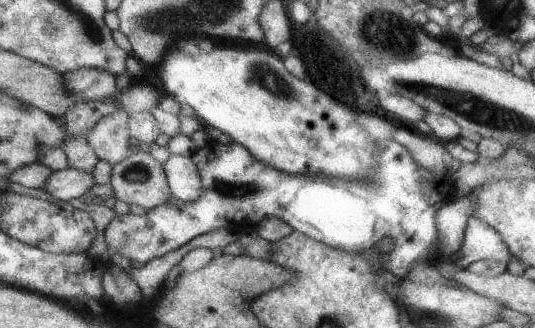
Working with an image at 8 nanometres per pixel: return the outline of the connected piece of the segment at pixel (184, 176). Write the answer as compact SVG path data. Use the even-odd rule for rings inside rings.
M169 155L162 167L170 194L177 200L191 202L202 193L202 182L190 157Z

